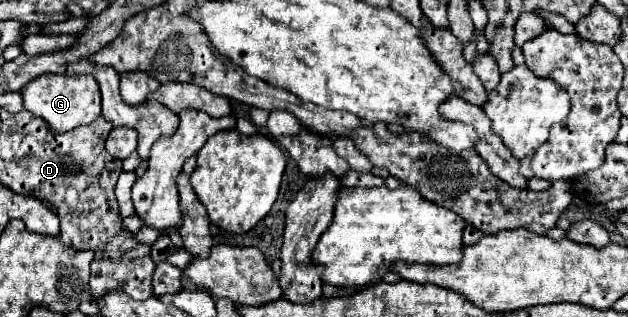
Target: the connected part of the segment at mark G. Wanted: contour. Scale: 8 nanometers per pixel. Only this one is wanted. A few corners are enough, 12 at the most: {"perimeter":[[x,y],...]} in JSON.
{"perimeter":[[40,75],[24,109],[52,133],[102,115],[92,75]]}

